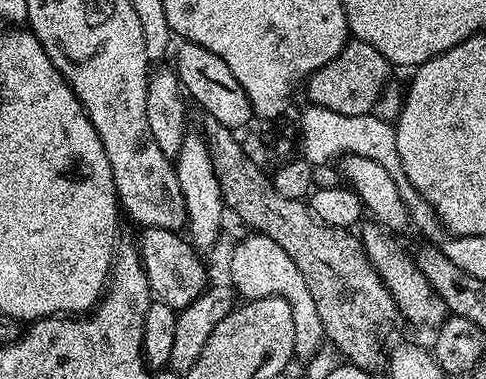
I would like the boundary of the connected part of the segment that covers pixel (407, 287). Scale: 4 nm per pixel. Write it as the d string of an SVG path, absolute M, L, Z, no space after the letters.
M363 222L359 226L358 236L370 263L384 281L385 287L392 293L399 314L414 325L436 329L448 316L443 299L432 289L431 283L424 277L415 258L412 255L409 256L407 251L395 240L397 238L380 223L369 222Z

